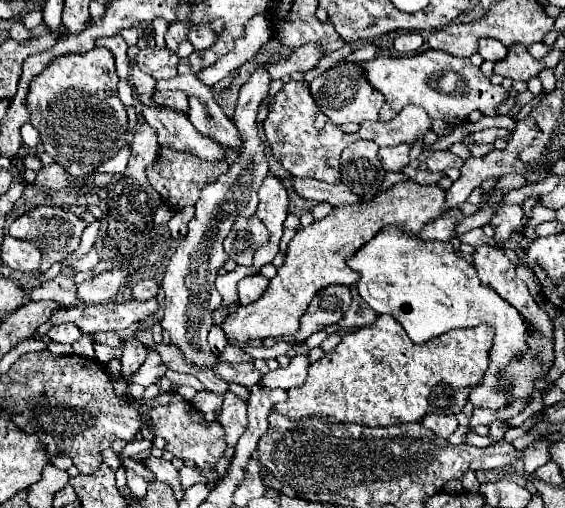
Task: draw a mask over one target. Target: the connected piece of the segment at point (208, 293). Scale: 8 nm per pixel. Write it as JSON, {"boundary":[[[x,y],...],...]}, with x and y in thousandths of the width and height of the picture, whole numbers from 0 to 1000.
{"boundary":[[[464,124],[453,128],[453,136],[442,144],[442,156],[425,175],[418,222],[411,234],[428,270],[425,305],[418,321],[404,333],[404,341],[389,344],[382,360],[361,368],[347,400],[347,423],[333,439],[336,455],[315,482],[287,549],[287,569],[294,577],[287,648],[301,656],[301,671],[322,691],[322,699],[350,722],[358,719],[375,722],[386,711],[386,703],[372,691],[365,663],[375,644],[375,612],[393,596],[393,581],[379,565],[379,549],[386,541],[382,530],[393,526],[404,510],[404,502],[393,490],[393,474],[411,451],[411,439],[421,423],[446,427],[453,419],[457,372],[474,341],[474,313],[467,305],[467,285],[457,270],[457,250],[453,250],[457,207],[474,183],[474,163],[478,163],[478,148],[471,124]]]}

